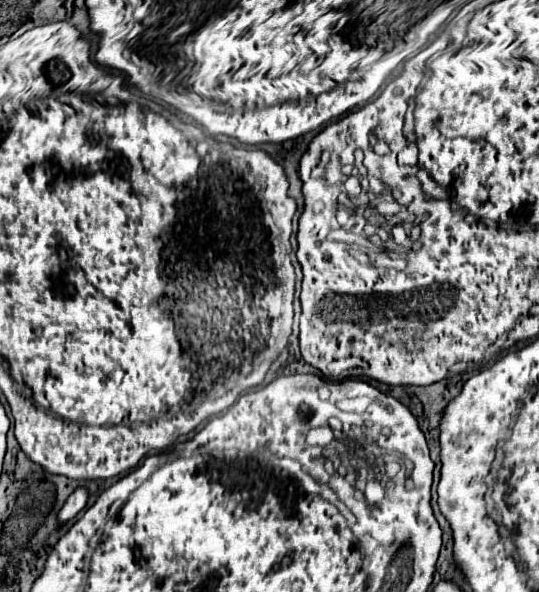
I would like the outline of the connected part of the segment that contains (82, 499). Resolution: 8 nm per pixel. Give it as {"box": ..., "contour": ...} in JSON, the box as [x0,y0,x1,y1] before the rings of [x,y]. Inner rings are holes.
{"box":[57,488,87,526],"contour":[[[77,488],[69,498],[67,502],[63,504],[63,508],[59,510],[57,514],[57,526],[65,526],[69,520],[73,520],[87,504],[87,490],[85,488]]]}

